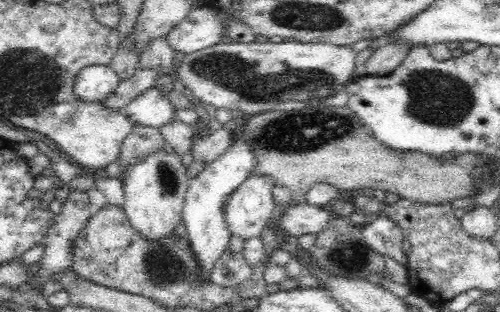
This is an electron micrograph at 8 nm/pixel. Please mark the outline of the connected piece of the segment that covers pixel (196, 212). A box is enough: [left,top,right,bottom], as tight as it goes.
[182,137,257,277]

